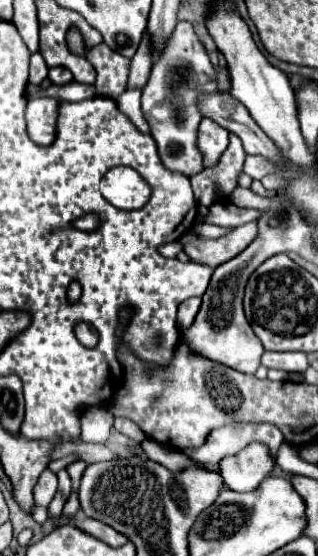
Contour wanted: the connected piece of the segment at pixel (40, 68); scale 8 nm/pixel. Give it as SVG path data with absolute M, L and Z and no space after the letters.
M38 52L32 54L32 58L30 58L30 84L38 86L46 76L48 76L48 66L46 66L44 58Z

